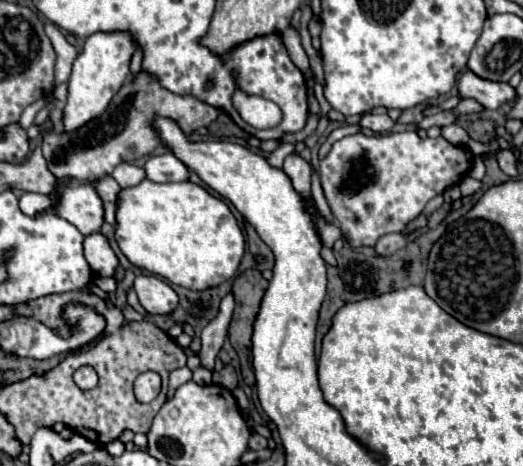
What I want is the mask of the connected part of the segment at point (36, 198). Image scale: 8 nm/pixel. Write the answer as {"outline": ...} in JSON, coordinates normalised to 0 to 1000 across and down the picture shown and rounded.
{"outline":[[[174,397],[124,401],[109,418],[44,414],[36,423],[36,448],[48,461],[75,461],[98,453],[143,483],[159,504],[189,496],[197,479],[197,440]]]}

